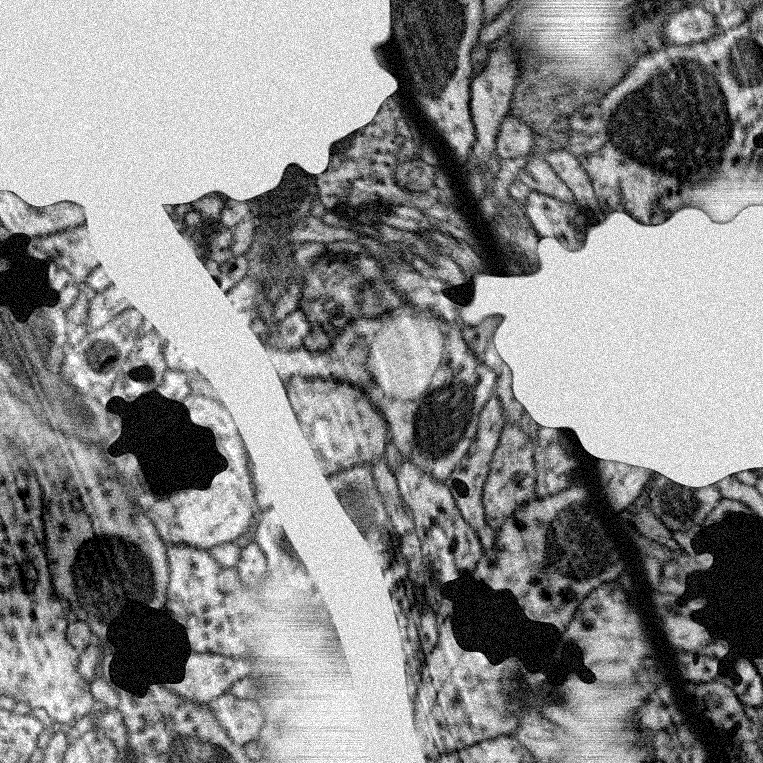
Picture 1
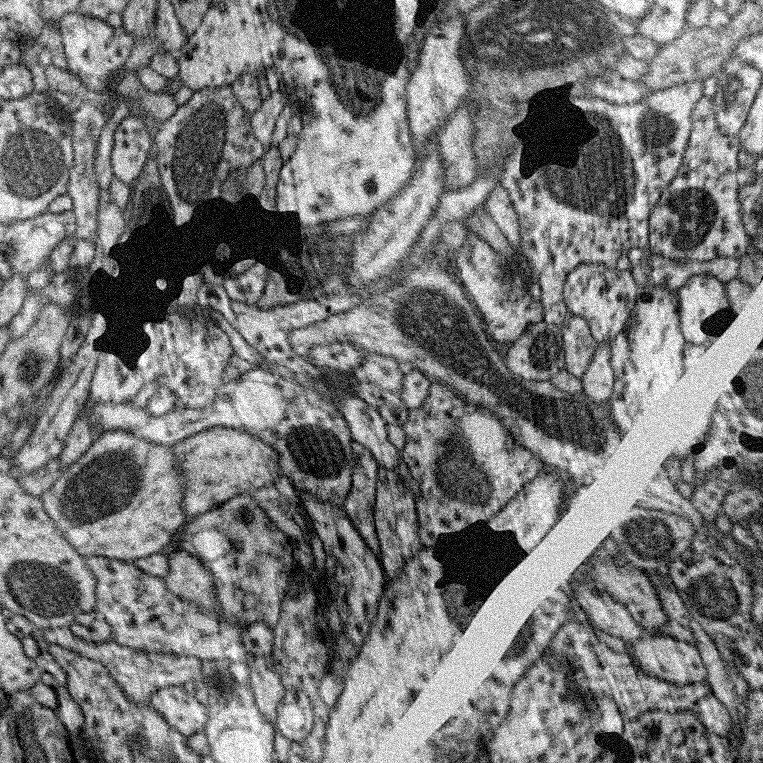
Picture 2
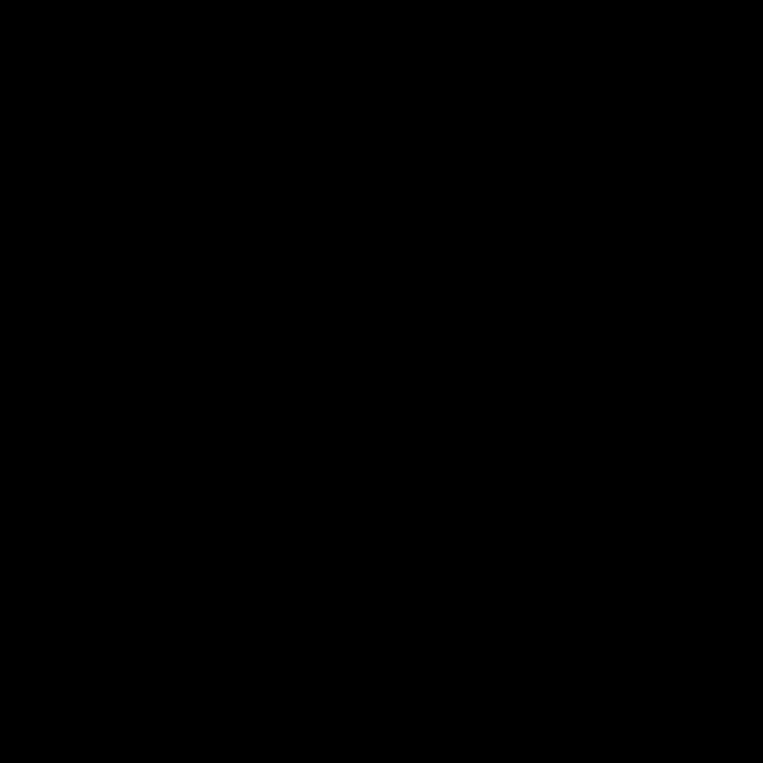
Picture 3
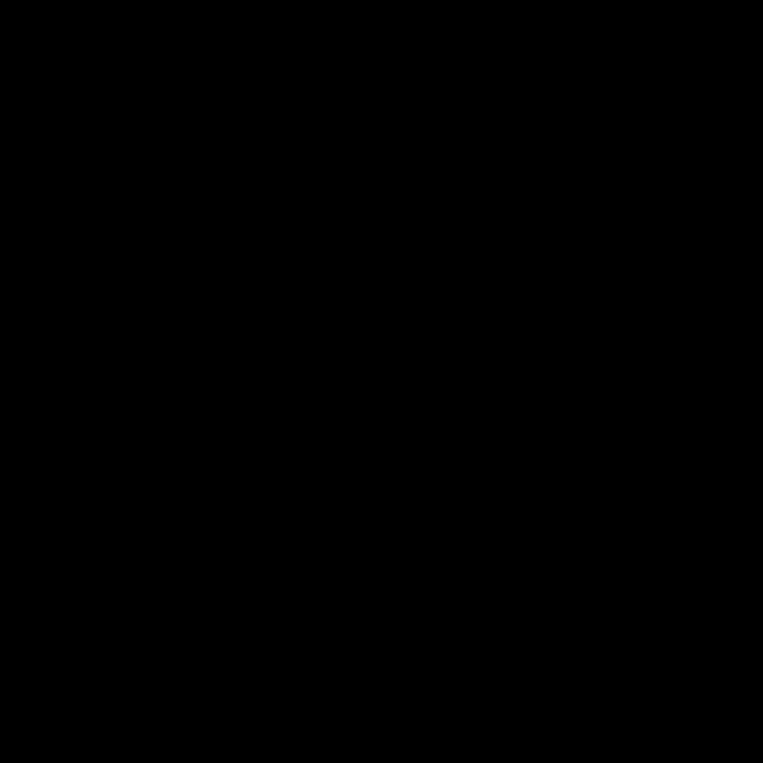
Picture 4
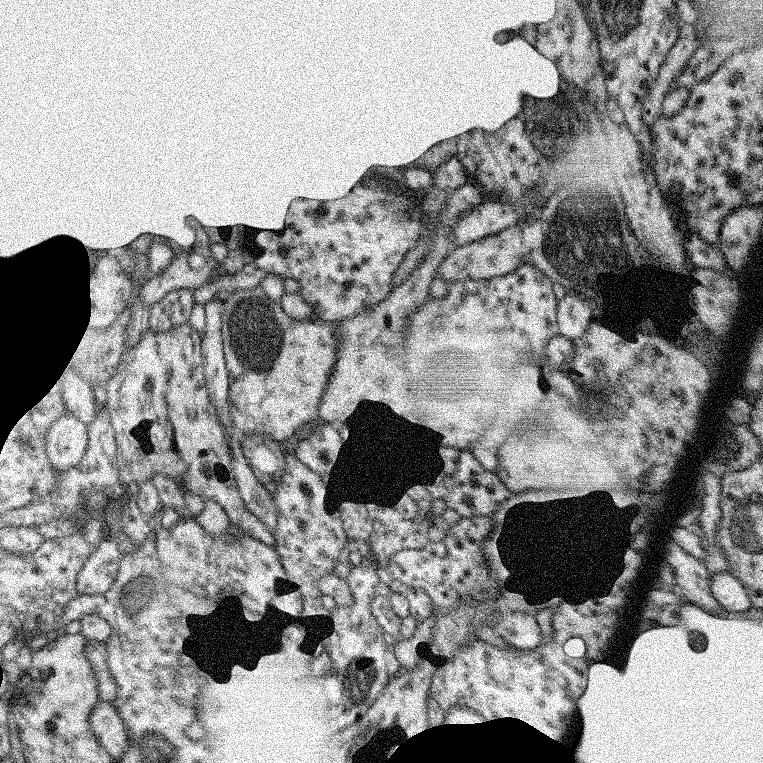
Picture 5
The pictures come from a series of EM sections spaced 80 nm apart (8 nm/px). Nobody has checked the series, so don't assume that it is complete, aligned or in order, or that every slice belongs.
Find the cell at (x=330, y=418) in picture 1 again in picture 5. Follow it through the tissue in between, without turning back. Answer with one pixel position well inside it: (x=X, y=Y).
(x=368, y=389)

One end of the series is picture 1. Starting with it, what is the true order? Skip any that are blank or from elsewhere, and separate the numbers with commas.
1, 2, 5

